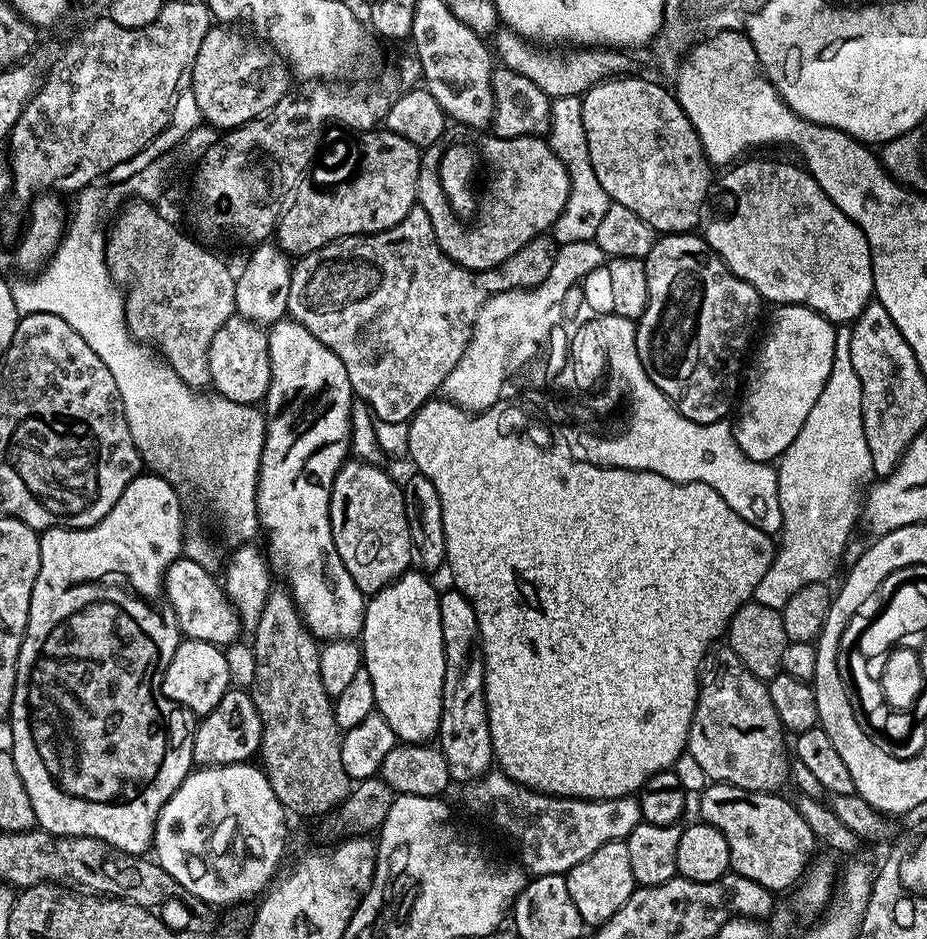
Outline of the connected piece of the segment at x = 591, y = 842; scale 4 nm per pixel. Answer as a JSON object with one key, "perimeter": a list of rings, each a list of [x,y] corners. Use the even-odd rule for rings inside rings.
{"perimeter":[[[489,770],[472,783],[463,785],[462,792],[465,806],[470,811],[485,816],[516,847],[516,852],[520,855],[520,867],[533,877],[567,874],[574,866],[578,866],[578,862],[590,858],[590,854],[594,854],[598,846],[606,846],[606,842],[611,840],[627,841],[634,826],[642,823],[640,801],[635,795],[613,800],[575,800],[569,796],[547,796],[544,792],[536,792],[514,782],[499,770]]]}

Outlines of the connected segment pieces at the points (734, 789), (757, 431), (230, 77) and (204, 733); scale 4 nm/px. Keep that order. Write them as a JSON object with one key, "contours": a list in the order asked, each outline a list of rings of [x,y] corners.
{"contours":[[[[709,783],[703,792],[699,793],[700,816],[703,823],[714,826],[726,834],[726,843],[730,845],[731,871],[742,878],[750,878],[750,882],[758,882],[758,886],[768,889],[773,894],[784,892],[787,888],[795,889],[799,885],[810,861],[812,851],[818,848],[815,834],[806,824],[806,819],[796,808],[791,799],[783,800],[783,795],[770,792],[751,792],[742,790],[733,784]]],[[[781,304],[771,309],[772,317],[768,320],[768,333],[752,360],[752,369],[747,369],[742,380],[742,395],[738,400],[735,413],[734,431],[736,441],[751,460],[775,461],[797,438],[798,432],[806,423],[810,410],[818,401],[822,388],[830,378],[831,363],[834,360],[834,342],[836,328],[822,314],[810,310],[801,304]]],[[[213,26],[206,34],[206,38],[202,38],[198,58],[194,58],[190,96],[192,92],[193,98],[196,99],[197,110],[204,115],[201,116],[203,123],[213,124],[215,128],[221,130],[241,128],[246,122],[257,120],[259,116],[269,112],[290,91],[288,84],[290,73],[282,57],[265,41],[248,36],[235,32],[232,26]]],[[[237,686],[229,687],[228,693],[195,725],[192,733],[192,763],[213,768],[223,764],[243,764],[259,753],[262,742],[262,718],[258,706],[254,706],[251,691],[244,692]]]]}

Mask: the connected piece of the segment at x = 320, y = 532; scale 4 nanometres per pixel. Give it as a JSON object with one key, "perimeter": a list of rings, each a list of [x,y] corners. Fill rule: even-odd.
{"perimeter":[[[275,320],[267,329],[270,346],[270,386],[264,395],[266,435],[260,458],[260,474],[256,477],[256,517],[260,528],[268,531],[266,555],[273,573],[284,575],[283,583],[292,594],[305,626],[317,641],[350,640],[359,637],[364,625],[365,593],[354,586],[350,570],[338,558],[334,534],[330,526],[330,490],[338,470],[349,459],[352,446],[352,401],[354,393],[342,358],[334,354],[306,326],[296,320]]]}

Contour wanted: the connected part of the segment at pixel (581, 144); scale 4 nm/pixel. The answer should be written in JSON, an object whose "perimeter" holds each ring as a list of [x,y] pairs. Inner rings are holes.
{"perimeter":[[[567,96],[552,100],[551,126],[546,139],[558,155],[559,160],[566,166],[570,178],[570,194],[562,214],[555,220],[550,229],[553,241],[557,245],[570,242],[593,240],[596,237],[598,225],[603,215],[609,209],[611,200],[598,182],[593,167],[590,166],[589,146],[586,143],[585,126],[582,124],[581,99],[577,96]]]}

